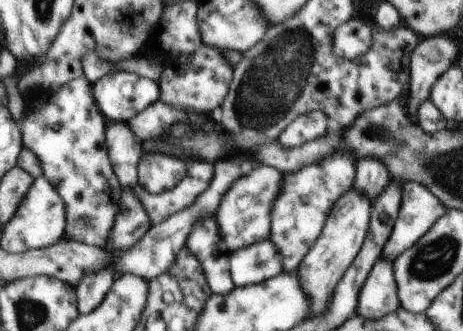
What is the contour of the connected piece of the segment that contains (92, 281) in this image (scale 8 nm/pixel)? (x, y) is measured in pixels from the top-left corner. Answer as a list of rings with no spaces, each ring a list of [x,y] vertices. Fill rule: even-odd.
[[[108,265],[108,267],[98,269],[92,275],[86,275],[78,285],[75,285],[79,313],[94,312],[103,303],[110,287],[114,285],[115,278],[116,271],[114,271],[114,267]]]

